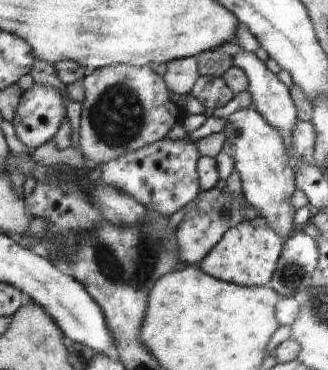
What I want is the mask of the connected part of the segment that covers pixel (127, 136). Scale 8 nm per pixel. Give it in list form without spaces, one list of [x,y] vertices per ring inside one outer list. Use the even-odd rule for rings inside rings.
[[[130,64],[106,66],[92,73],[86,73],[83,78],[85,98],[82,102],[79,149],[88,163],[90,161],[96,164],[108,163],[128,152],[140,150],[141,147],[162,140],[162,137],[168,136],[168,131],[176,126],[178,107],[170,99],[168,89],[166,89],[167,85],[164,85],[162,81],[163,77],[156,75],[150,65],[142,67]]]

